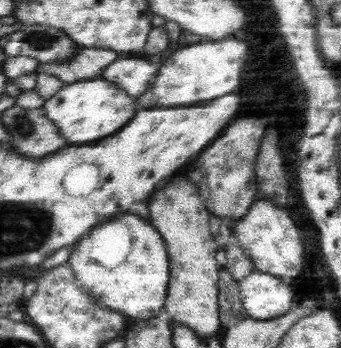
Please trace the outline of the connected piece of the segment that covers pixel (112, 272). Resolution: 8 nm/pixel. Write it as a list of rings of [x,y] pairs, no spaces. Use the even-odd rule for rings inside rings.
[[[126,214],[122,216],[124,224],[130,228],[130,252],[126,260],[122,260],[114,268],[106,268],[102,262],[96,262],[92,254],[92,242],[88,235],[84,235],[73,244],[69,265],[73,270],[80,288],[88,290],[94,298],[100,298],[104,306],[110,306],[121,315],[132,319],[156,317],[163,307],[167,297],[169,281],[169,258],[163,237],[155,229],[155,225],[140,215]]]

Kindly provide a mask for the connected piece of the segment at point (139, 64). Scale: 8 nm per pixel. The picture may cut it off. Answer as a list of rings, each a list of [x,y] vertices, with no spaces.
[[[117,58],[99,75],[104,80],[118,84],[132,98],[139,97],[151,83],[158,70],[144,58]]]

